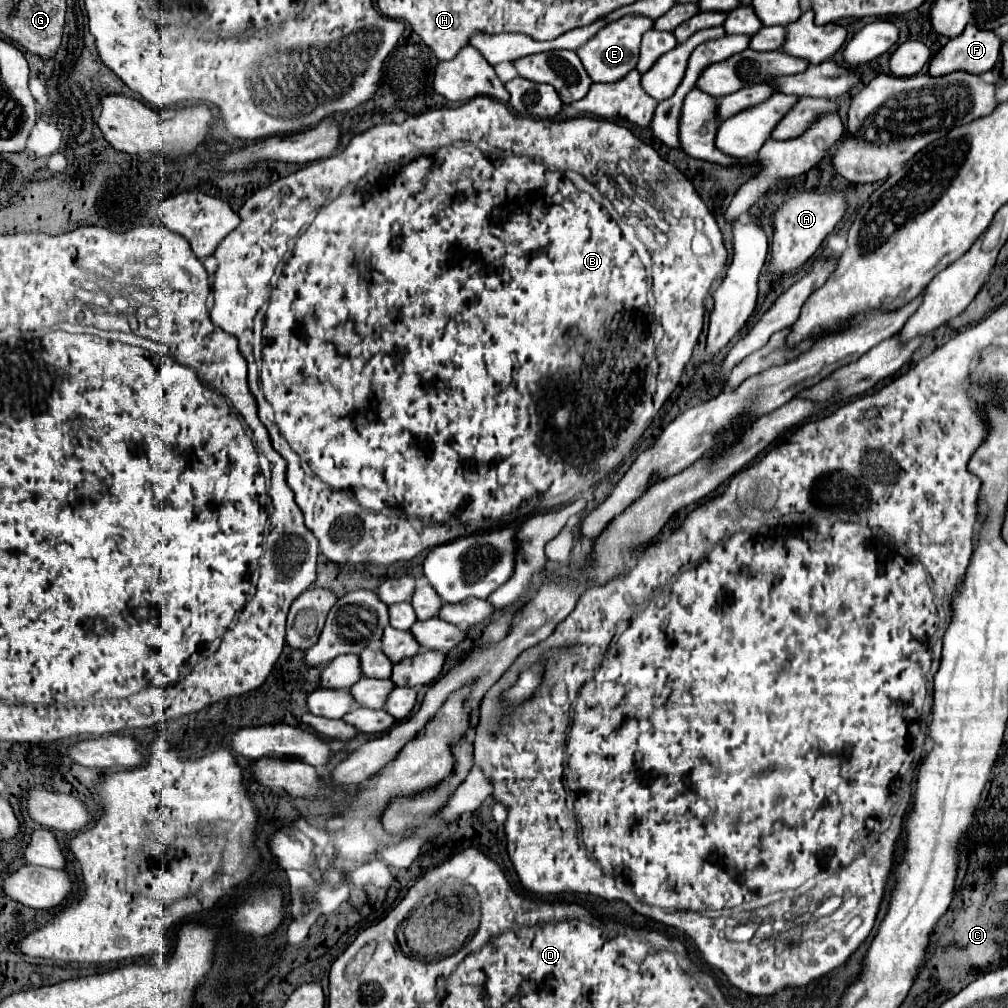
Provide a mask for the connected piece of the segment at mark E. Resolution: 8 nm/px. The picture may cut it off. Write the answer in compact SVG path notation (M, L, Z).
M624 16L606 28L602 28L594 40L586 42L582 48L578 48L578 56L590 74L594 82L618 82L622 80L630 70L636 68L638 56L640 56L640 40L642 34L654 28L654 20L644 18L644 16Z

